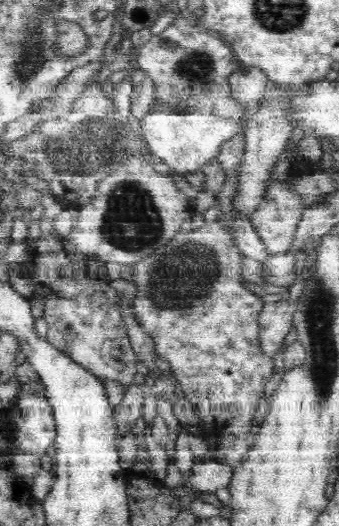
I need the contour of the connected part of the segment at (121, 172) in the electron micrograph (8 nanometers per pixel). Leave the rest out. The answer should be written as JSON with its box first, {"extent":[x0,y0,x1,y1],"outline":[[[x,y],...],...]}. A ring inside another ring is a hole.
{"extent":[71,155,188,265],"outline":[[[141,155],[131,156],[117,168],[110,176],[98,183],[96,196],[90,198],[79,210],[79,220],[77,224],[73,225],[71,234],[75,244],[79,244],[77,248],[88,254],[99,254],[101,259],[105,262],[117,262],[119,265],[132,264],[141,262],[145,257],[151,256],[160,249],[163,245],[167,244],[181,232],[179,228],[181,224],[173,226],[173,224],[165,224],[165,222],[157,222],[157,220],[177,220],[177,214],[183,212],[187,220],[188,198],[181,193],[169,175],[159,174],[155,172],[149,160],[146,160]]]}

